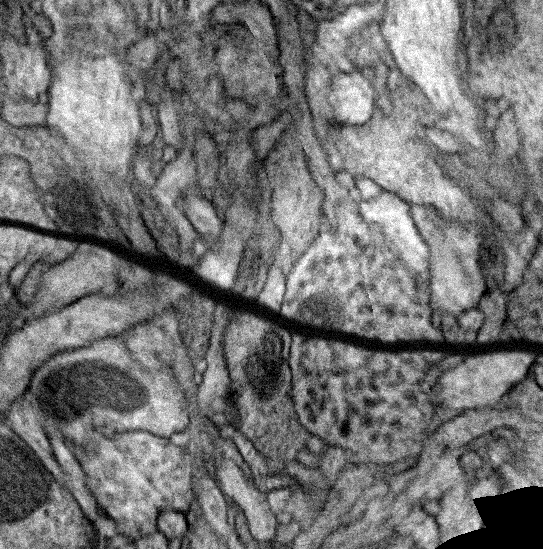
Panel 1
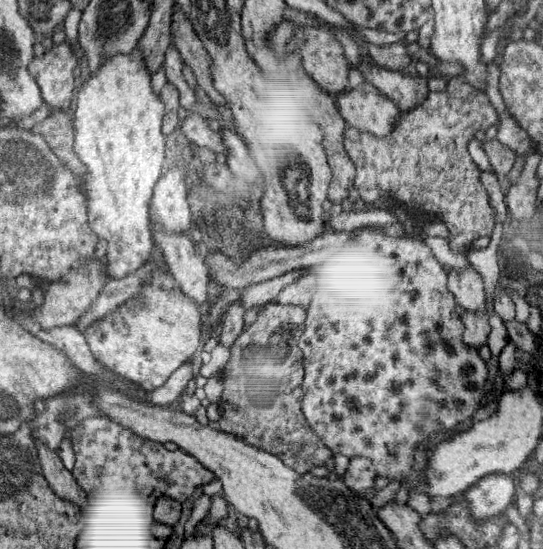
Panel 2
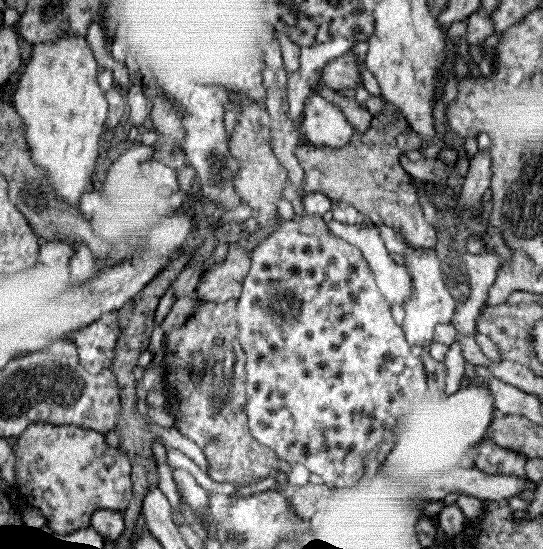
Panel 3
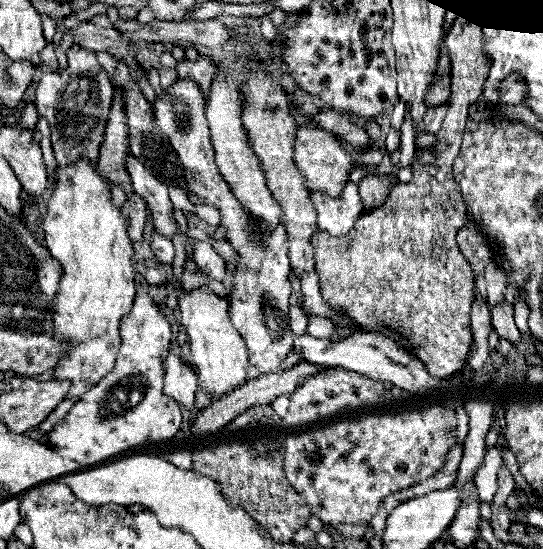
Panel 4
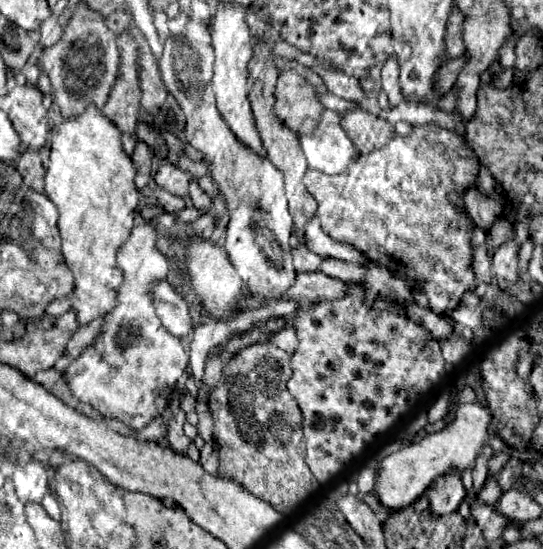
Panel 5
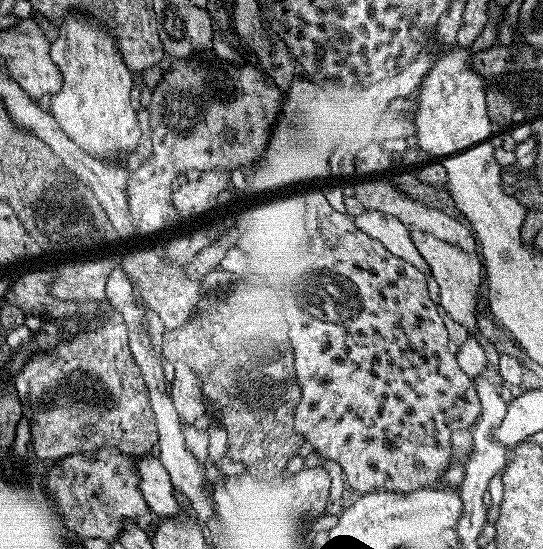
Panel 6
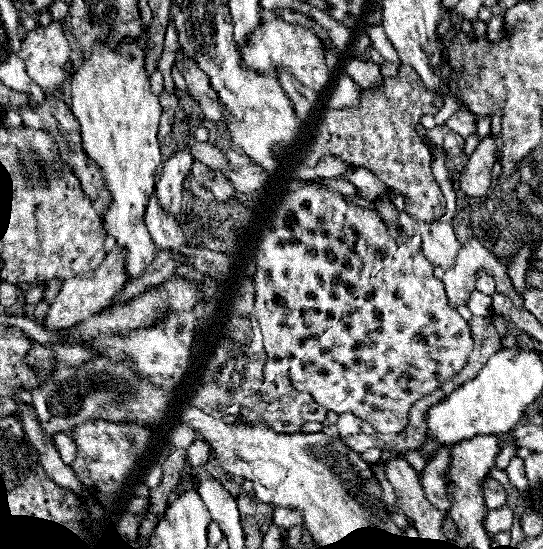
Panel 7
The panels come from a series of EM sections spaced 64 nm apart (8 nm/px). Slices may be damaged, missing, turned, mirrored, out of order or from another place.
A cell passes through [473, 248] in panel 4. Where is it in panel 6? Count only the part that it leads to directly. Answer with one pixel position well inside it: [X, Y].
[433, 174]

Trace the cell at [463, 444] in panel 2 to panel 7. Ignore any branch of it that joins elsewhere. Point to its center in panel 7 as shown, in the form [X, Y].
[493, 404]

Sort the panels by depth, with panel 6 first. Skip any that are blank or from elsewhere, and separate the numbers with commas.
6, 1, 3, 7, 2, 5, 4

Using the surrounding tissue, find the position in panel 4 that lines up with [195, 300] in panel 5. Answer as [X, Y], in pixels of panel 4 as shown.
[198, 360]

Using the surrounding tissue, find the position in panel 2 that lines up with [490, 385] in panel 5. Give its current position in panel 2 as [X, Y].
[535, 374]

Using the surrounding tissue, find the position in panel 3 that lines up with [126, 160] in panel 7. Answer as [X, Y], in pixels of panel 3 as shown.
[63, 165]

